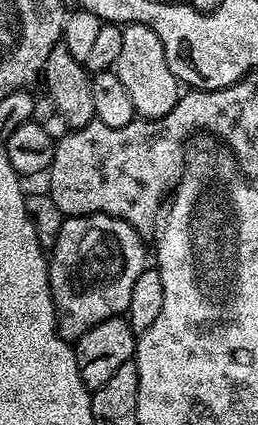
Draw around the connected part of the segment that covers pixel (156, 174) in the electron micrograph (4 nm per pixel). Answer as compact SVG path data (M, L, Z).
M186 89L178 97L175 108L171 108L169 115L160 119L159 126L162 126L162 130L153 131L149 126L152 125L135 120L123 128L107 128L107 124L94 120L85 126L70 129L65 132L69 134L63 135L62 138L58 137L53 163L47 171L47 193L51 200L55 200L59 212L71 218L78 218L84 214L110 214L131 224L131 228L135 228L138 234L152 235L158 229L159 215L162 213L167 195L185 171L187 145L185 146L184 140L181 139L185 130L200 130L213 136L213 124L209 124L209 90Z

